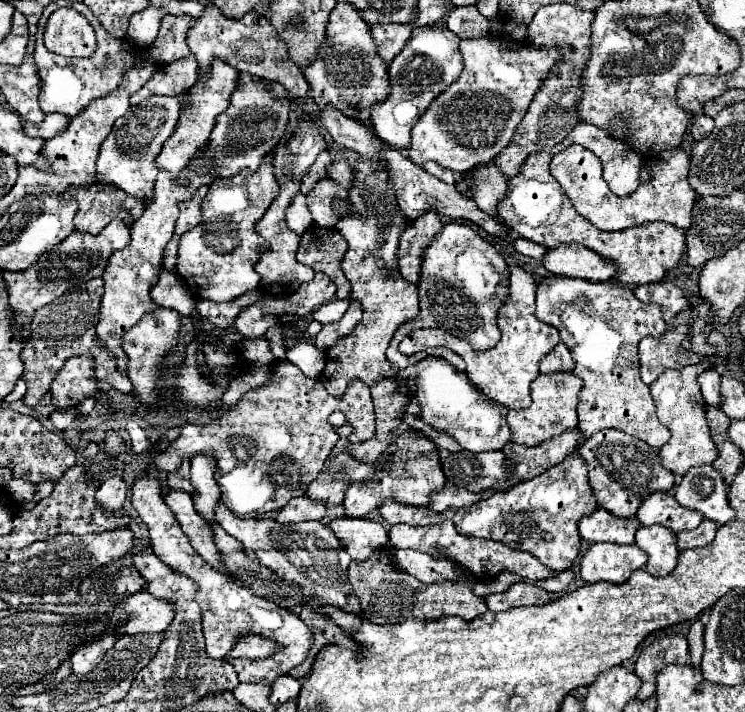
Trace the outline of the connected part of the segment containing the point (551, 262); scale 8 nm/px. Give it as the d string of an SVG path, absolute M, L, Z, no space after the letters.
M564 244L544 254L542 264L548 272L568 278L584 278L588 282L608 282L616 274L616 266L596 256L580 244Z

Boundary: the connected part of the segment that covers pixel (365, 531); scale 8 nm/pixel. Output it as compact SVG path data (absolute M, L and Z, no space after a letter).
M340 518L332 520L330 530L340 540L340 546L352 556L352 560L368 560L372 552L384 548L388 534L380 522L364 518Z

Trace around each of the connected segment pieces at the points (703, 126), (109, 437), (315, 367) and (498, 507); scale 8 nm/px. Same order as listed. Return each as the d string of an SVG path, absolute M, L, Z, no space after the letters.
M698 114L698 116L694 118L694 124L692 124L692 128L690 128L690 134L692 134L694 142L700 142L700 140L704 140L706 136L710 136L712 128L714 128L714 120L712 120L710 116L706 116L706 114Z
M106 432L106 442L104 442L104 446L106 446L106 452L112 454L112 456L126 450L126 444L122 444L118 432Z
M296 342L288 352L286 352L286 360L290 360L292 364L296 364L306 378L318 378L326 366L324 360L324 352L318 350L314 344L310 342Z
M572 452L568 458L564 458L562 464L556 464L556 468L544 472L544 476L538 476L536 480L526 480L524 484L518 484L512 492L506 492L504 496L490 496L488 500L482 500L472 508L452 508L436 514L424 512L422 506L406 506L394 500L384 500L384 504L378 506L378 512L392 526L432 526L450 520L462 535L502 542L510 548L534 554L536 558L540 558L542 564L548 564L552 570L566 570L574 564L580 552L582 538L578 534L578 522L580 518L596 512L596 508L598 504L588 484L586 462L578 456L578 452Z

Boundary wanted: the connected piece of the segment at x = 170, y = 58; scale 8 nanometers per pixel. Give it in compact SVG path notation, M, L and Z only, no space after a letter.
M188 14L164 16L158 38L154 40L154 44L148 50L150 58L156 60L158 64L164 64L164 62L174 62L174 60L188 56L190 50L186 44L186 32L188 32L190 24L192 24L192 16L188 16Z

